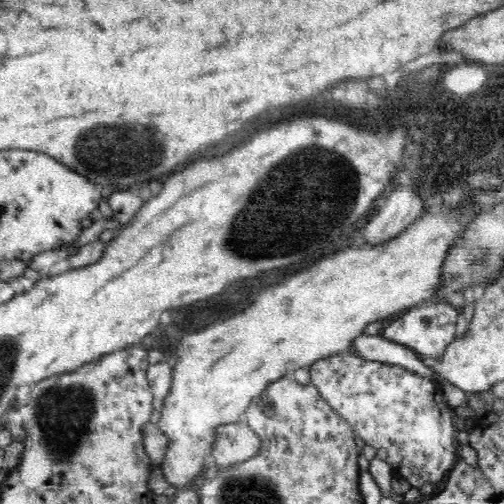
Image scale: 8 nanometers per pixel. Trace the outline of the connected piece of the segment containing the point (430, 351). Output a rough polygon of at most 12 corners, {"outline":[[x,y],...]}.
{"outline":[[427,303],[394,318],[380,336],[420,359],[456,338],[459,308]]}

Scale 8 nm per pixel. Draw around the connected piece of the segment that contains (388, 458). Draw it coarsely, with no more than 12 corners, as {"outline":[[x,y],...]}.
{"outline":[[352,352],[309,367],[355,436],[417,490],[456,464],[440,385]]}

